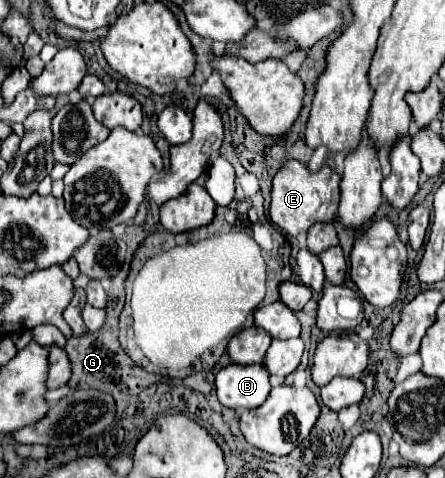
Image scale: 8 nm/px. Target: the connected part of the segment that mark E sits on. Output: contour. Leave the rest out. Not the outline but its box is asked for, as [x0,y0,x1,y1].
[270,160,340,236]

